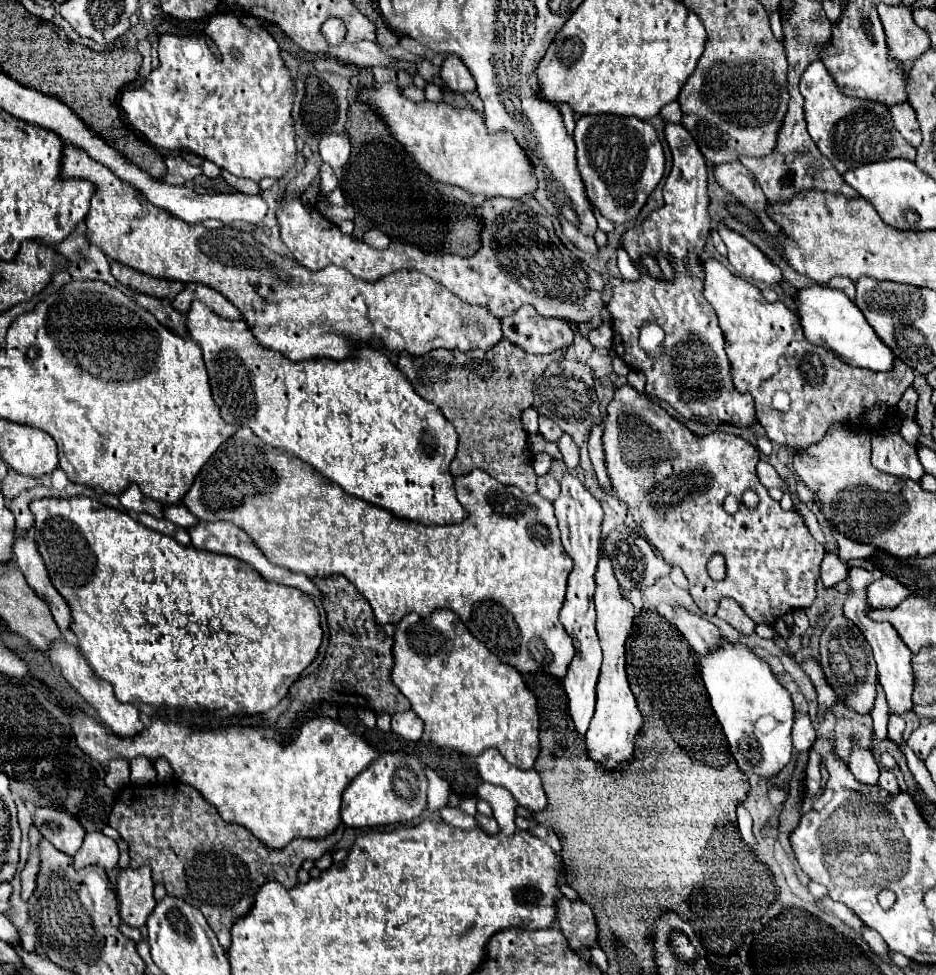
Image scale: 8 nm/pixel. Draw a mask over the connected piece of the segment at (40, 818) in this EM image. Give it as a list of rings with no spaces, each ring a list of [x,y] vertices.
[[[37,808],[33,826],[39,830],[41,838],[51,842],[67,856],[73,856],[81,848],[85,836],[85,830],[75,818],[69,818],[67,812],[53,808]]]

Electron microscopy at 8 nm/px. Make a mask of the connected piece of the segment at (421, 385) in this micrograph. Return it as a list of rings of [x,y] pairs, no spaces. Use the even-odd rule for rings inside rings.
[[[509,340],[497,342],[489,352],[471,350],[433,350],[413,358],[399,354],[397,368],[413,384],[415,392],[433,402],[459,434],[457,454],[451,462],[451,474],[465,476],[479,468],[495,480],[519,486],[525,494],[537,492],[537,474],[527,448],[527,432],[521,424],[521,412],[533,404],[533,382],[543,374],[551,360],[561,360],[565,350],[549,356],[533,356],[521,352]]]

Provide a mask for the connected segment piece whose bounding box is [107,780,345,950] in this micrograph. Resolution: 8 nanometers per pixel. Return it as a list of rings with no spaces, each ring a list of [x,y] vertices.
[[[177,780],[153,786],[127,784],[121,788],[121,794],[117,794],[117,802],[113,804],[107,824],[129,844],[133,868],[143,864],[151,866],[155,884],[165,884],[169,896],[183,898],[187,904],[201,910],[223,950],[231,944],[231,926],[249,914],[255,894],[265,882],[275,880],[291,890],[297,884],[297,870],[303,860],[321,858],[339,842],[345,830],[341,824],[325,840],[295,838],[283,850],[273,850],[247,828],[225,822],[193,786]]]

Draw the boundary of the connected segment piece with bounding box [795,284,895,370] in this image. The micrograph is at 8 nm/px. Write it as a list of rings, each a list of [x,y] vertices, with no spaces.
[[[815,284],[811,288],[799,290],[795,304],[797,304],[797,316],[801,322],[803,334],[809,342],[835,352],[841,360],[849,362],[851,366],[859,366],[867,370],[893,368],[893,360],[895,360],[893,352],[877,338],[875,330],[867,324],[865,316],[855,306],[855,302],[851,302],[841,290]]]

